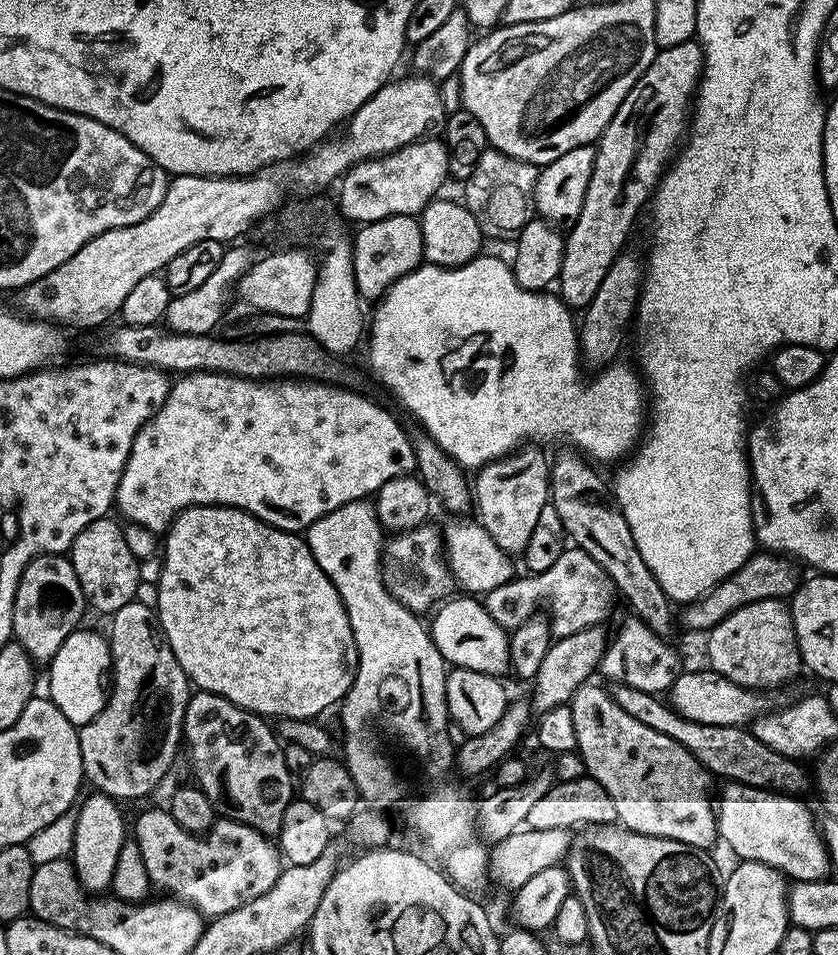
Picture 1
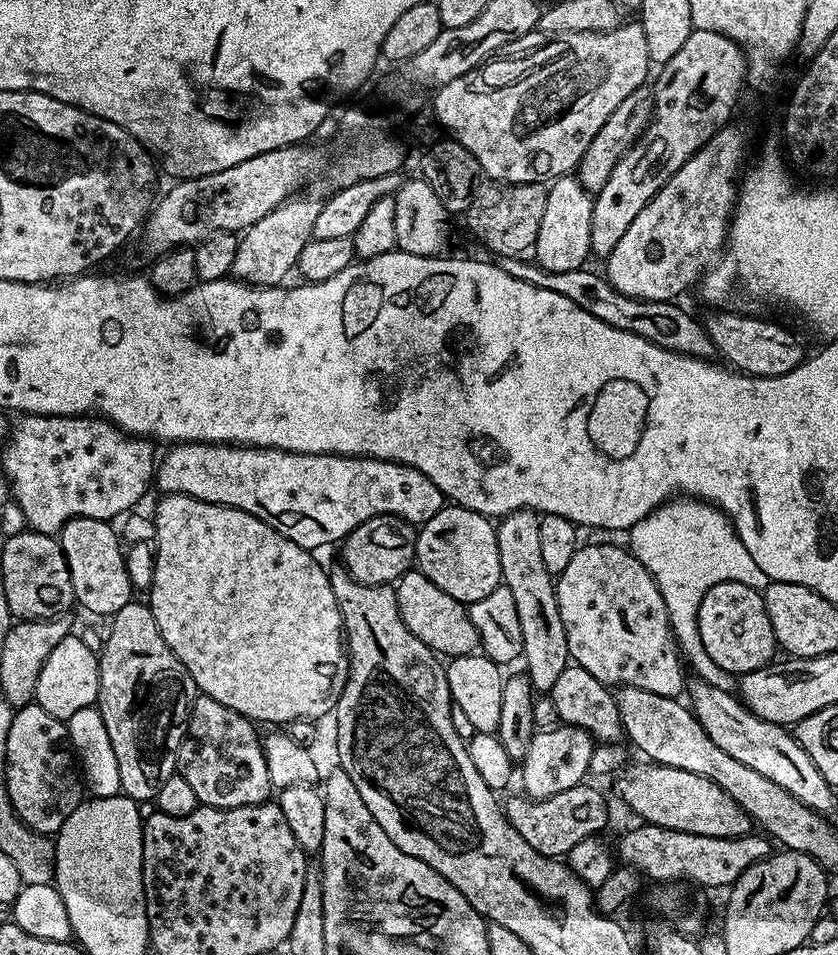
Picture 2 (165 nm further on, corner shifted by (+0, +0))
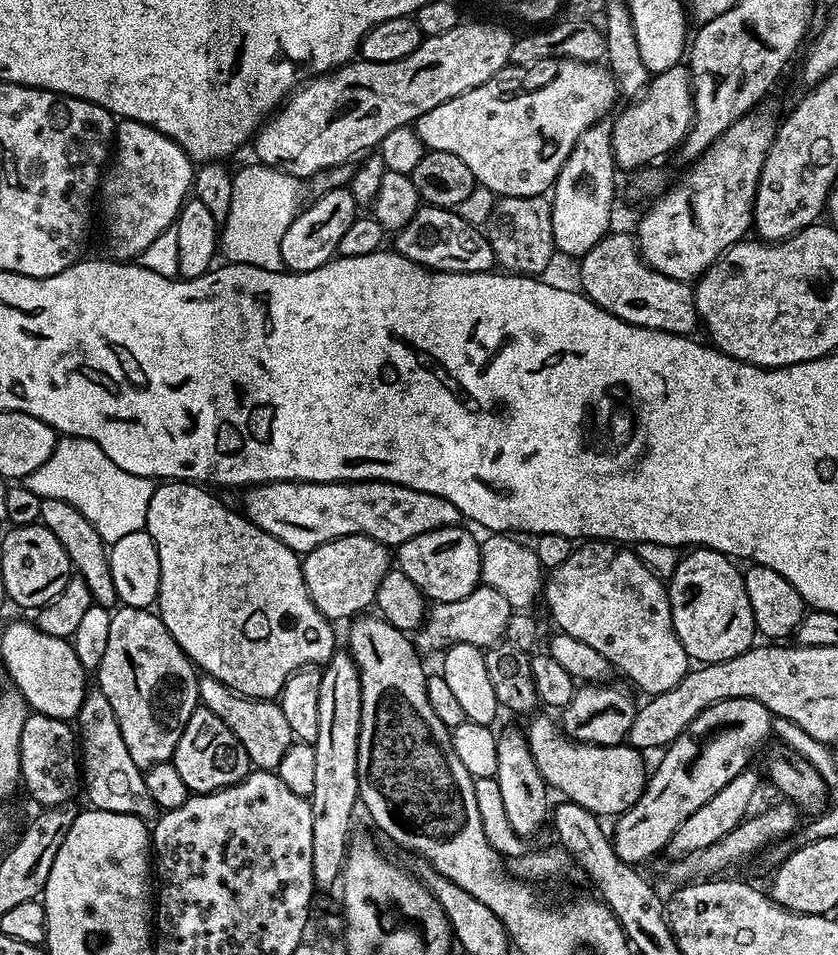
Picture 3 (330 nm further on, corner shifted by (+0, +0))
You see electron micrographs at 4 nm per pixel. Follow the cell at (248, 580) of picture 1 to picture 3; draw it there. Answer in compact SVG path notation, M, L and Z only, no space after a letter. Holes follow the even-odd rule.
M183 480L155 485L145 529L157 547L161 567L158 615L203 675L214 677L237 696L272 700L279 697L292 673L328 663L338 648L335 627L314 606L298 553L208 492L207 487Z

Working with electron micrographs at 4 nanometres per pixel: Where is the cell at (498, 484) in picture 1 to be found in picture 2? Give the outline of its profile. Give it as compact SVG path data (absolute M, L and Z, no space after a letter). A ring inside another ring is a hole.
M528 509L516 511L497 523L496 536L502 582L514 597L521 623L523 671L537 693L548 694L554 682L558 682L562 670L569 668L570 657L566 646L566 629L558 611L554 577L543 565L542 550L539 549L539 525L535 513Z

